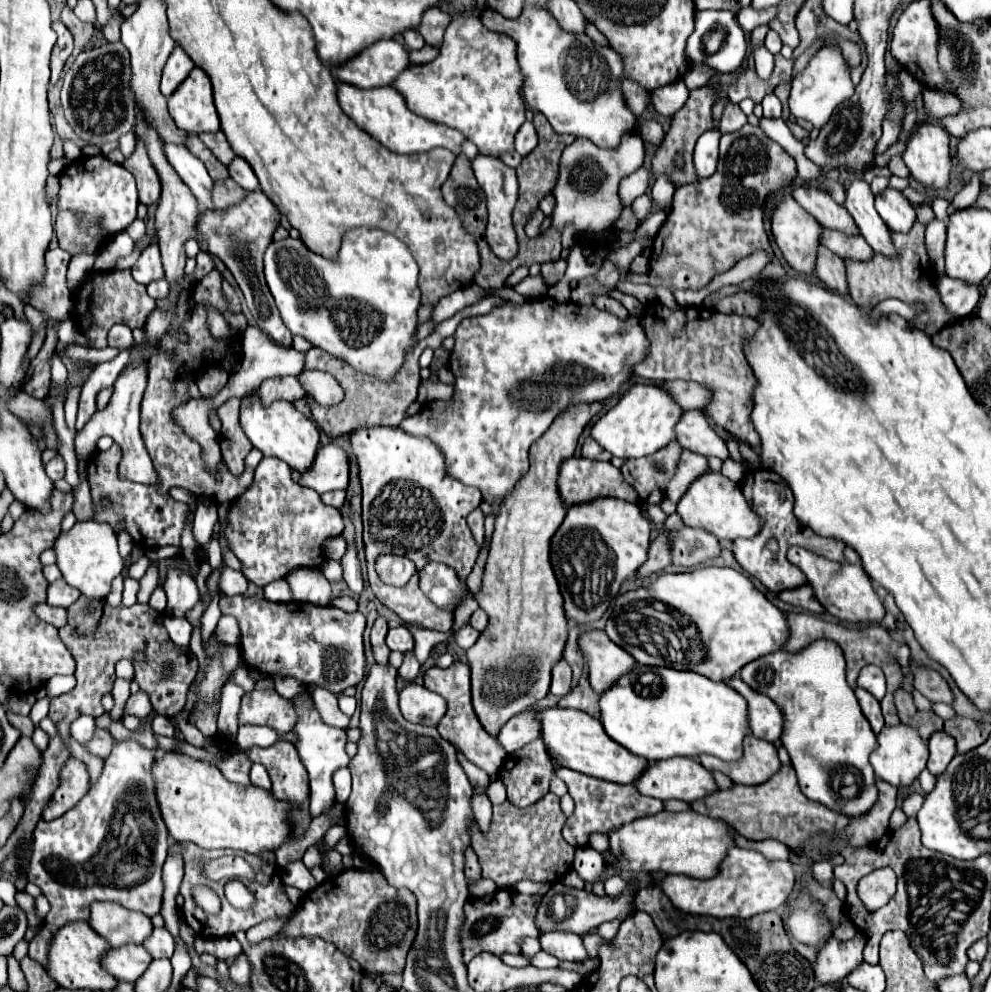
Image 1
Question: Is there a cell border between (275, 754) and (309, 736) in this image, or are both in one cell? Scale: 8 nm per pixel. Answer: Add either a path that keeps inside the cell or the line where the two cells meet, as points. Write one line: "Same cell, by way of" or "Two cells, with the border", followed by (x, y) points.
Two cells, with the border (295, 744), (300, 761), (302, 761), (308, 772), (310, 788), (309, 812), (311, 817)

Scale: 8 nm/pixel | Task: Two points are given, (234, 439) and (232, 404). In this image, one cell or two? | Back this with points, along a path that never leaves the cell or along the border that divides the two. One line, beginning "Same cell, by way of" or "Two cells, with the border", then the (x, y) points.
Same cell, by way of (231, 422)

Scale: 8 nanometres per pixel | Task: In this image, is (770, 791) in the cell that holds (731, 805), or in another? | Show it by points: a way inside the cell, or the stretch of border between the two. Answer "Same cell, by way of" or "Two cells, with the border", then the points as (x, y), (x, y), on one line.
Same cell, by way of (748, 799)

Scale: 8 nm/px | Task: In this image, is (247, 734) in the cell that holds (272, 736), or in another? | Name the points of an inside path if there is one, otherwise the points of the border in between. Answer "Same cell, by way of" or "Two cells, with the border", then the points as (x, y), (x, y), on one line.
Same cell, by way of (260, 733)

